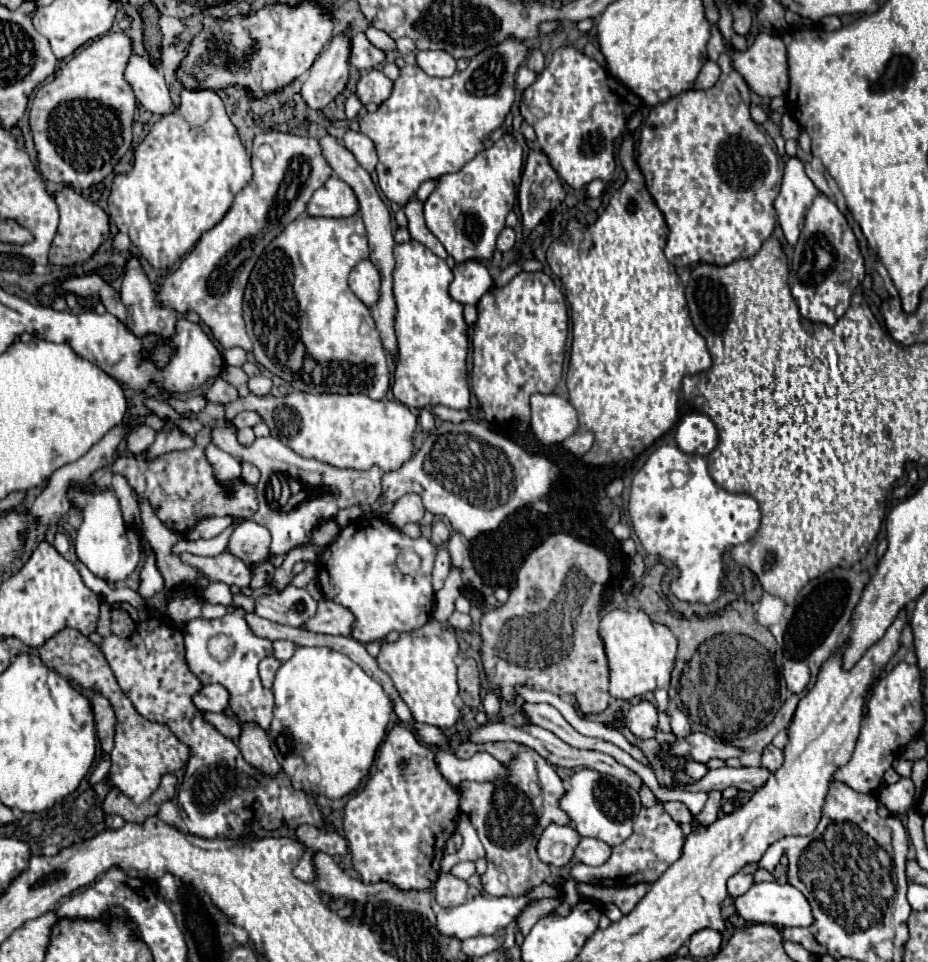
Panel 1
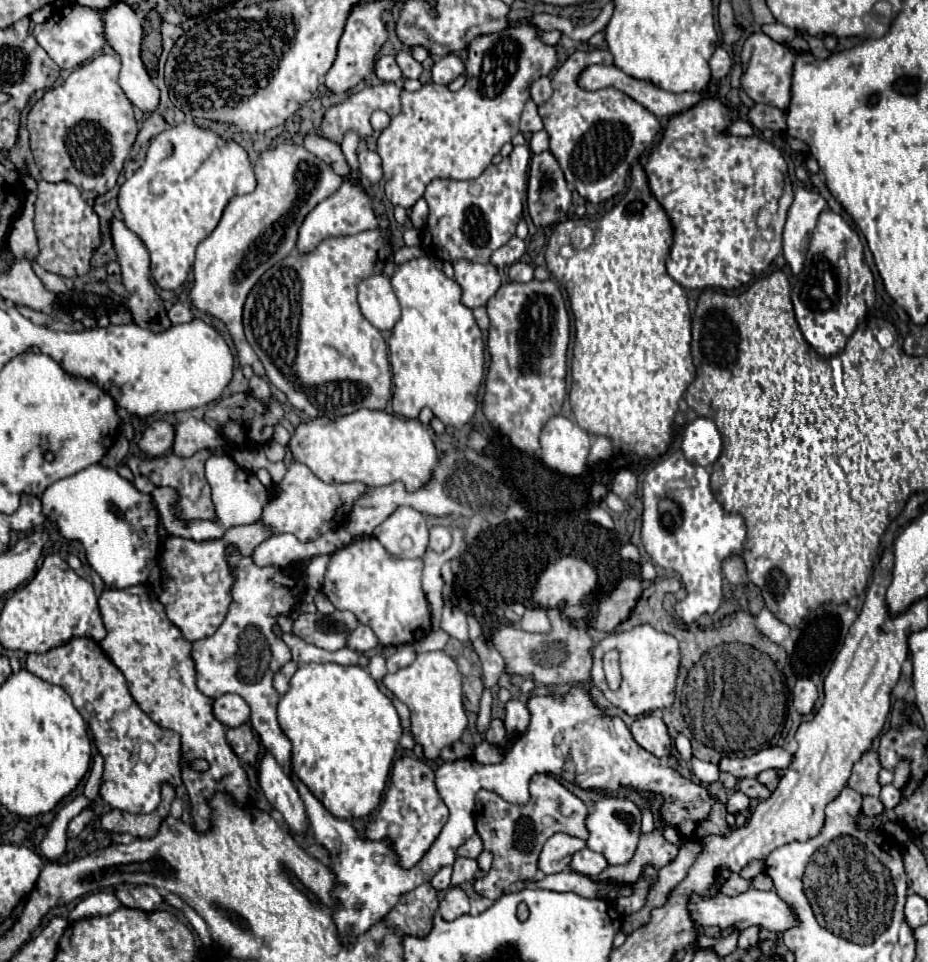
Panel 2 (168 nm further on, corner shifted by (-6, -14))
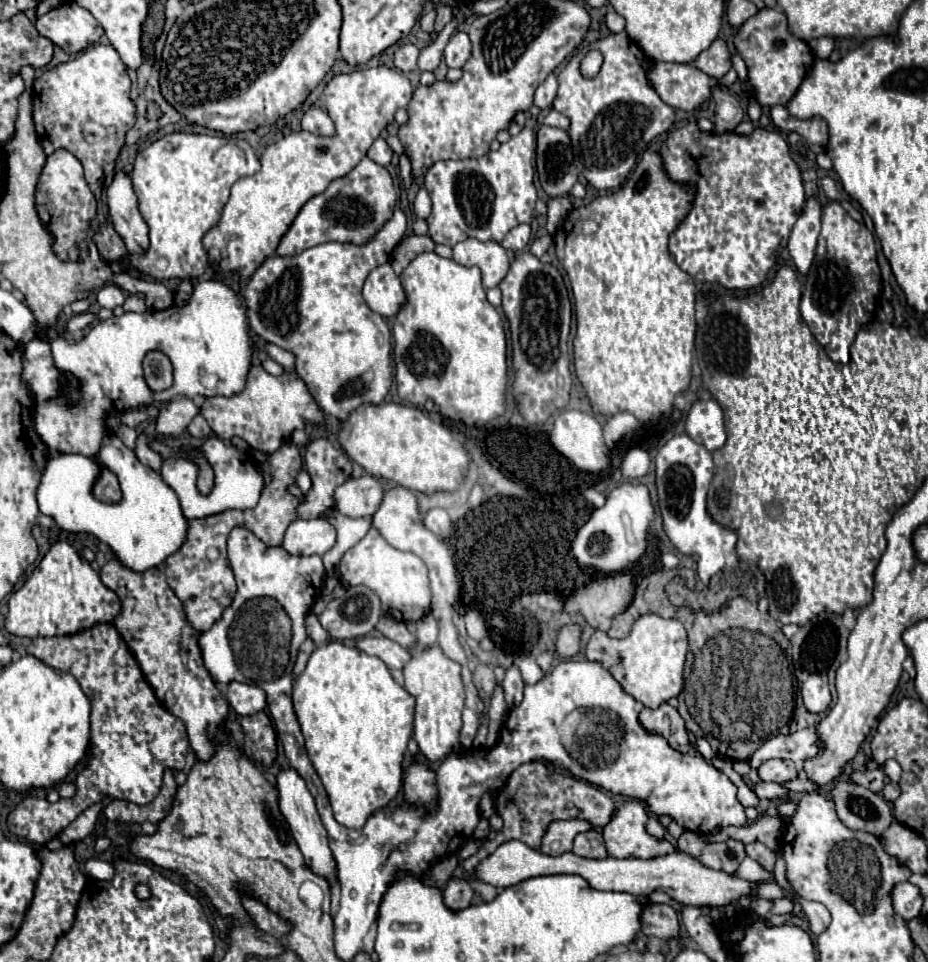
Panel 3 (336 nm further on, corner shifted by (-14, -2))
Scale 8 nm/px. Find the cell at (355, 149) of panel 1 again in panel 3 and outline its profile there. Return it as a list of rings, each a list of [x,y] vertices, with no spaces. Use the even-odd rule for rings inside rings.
[[[377,138],[377,140],[371,144],[367,156],[369,156],[373,162],[377,162],[379,166],[387,166],[387,164],[391,162],[393,150],[387,146],[387,142],[385,142],[383,138]]]

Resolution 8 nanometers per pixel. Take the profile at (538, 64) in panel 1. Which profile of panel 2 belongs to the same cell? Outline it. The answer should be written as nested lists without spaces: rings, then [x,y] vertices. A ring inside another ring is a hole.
[[[541,76],[539,80],[533,82],[533,86],[531,86],[531,100],[537,106],[547,102],[547,98],[551,98],[551,94],[553,94],[553,88],[551,88],[551,80],[547,76]]]

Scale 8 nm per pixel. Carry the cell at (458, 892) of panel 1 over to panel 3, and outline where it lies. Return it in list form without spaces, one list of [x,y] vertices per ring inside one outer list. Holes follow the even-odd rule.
[[[449,880],[449,884],[443,888],[443,902],[451,910],[461,910],[471,904],[473,898],[473,888],[469,886],[467,880]]]

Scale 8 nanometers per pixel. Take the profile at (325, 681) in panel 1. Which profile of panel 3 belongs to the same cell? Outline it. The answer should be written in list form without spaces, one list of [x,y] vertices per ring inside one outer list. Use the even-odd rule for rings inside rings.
[[[343,642],[319,646],[303,674],[293,682],[293,708],[305,736],[305,748],[327,794],[335,820],[347,828],[361,828],[373,810],[387,806],[401,788],[403,754],[413,730],[415,698],[399,686],[389,668],[375,656],[367,656]]]

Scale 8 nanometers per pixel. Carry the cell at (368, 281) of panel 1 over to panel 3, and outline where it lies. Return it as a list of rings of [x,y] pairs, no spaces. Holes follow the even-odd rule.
[[[381,264],[369,272],[363,286],[363,298],[373,312],[385,318],[399,312],[399,308],[405,304],[405,290],[391,264]]]

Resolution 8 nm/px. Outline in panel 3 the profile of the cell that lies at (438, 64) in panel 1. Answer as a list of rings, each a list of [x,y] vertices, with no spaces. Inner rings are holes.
[[[455,32],[445,46],[445,62],[449,68],[463,68],[467,58],[471,56],[471,42],[465,32]]]

